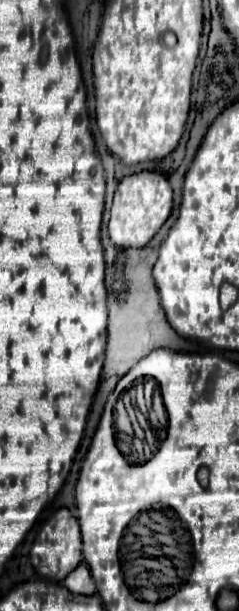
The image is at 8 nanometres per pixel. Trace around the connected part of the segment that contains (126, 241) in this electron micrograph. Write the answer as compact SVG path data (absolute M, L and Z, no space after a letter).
M140 171L132 173L118 181L114 201L112 201L112 215L108 223L110 239L118 247L142 247L146 245L162 227L172 211L172 187L168 179L158 171Z

